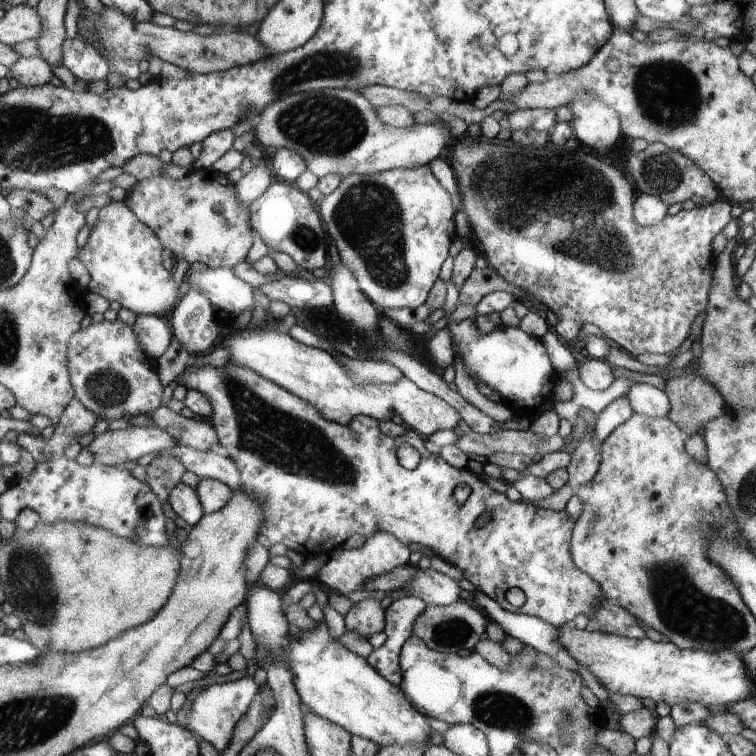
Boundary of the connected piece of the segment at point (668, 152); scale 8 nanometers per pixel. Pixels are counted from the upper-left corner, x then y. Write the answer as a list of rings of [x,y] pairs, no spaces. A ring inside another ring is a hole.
[[[662,142],[649,143],[644,150],[628,154],[628,160],[622,163],[626,172],[634,178],[634,184],[640,188],[640,192],[656,195],[669,206],[692,200],[698,207],[703,207],[720,199],[721,190],[718,190],[717,183],[693,159],[672,150]]]

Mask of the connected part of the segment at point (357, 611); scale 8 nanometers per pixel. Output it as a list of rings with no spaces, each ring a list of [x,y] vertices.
[[[365,598],[354,604],[344,616],[346,625],[345,632],[356,632],[356,634],[360,634],[360,636],[364,636],[368,639],[368,636],[372,636],[372,634],[384,631],[386,609],[382,608],[381,601],[382,600],[376,598]]]

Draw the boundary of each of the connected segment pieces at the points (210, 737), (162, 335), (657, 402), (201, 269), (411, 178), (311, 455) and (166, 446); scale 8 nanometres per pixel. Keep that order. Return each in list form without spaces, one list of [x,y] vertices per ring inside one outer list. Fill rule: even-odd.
[[[251,675],[229,683],[212,684],[208,688],[204,688],[200,695],[196,696],[191,706],[182,705],[176,712],[178,725],[189,728],[194,734],[198,734],[206,742],[210,742],[222,755],[230,745],[238,722],[242,722],[242,718],[246,718],[246,712],[254,704],[254,698],[257,697],[260,690],[260,679],[259,675]]]
[[[138,314],[133,324],[138,334],[138,342],[142,342],[142,350],[150,359],[158,359],[172,342],[171,327],[167,319],[154,314]]]
[[[647,383],[633,384],[626,398],[634,413],[650,418],[664,418],[671,408],[666,391]]]
[[[194,263],[189,264],[183,276],[189,288],[202,290],[218,310],[238,317],[244,310],[254,308],[253,287],[236,277],[233,268],[211,268]]]
[[[428,165],[346,176],[341,178],[338,190],[325,196],[318,208],[342,264],[348,266],[357,278],[358,286],[381,313],[388,308],[418,308],[429,300],[429,293],[439,280],[440,267],[448,258],[448,248],[456,234],[452,218],[456,216],[456,206]]]
[[[190,362],[179,375],[182,386],[204,392],[213,404],[209,422],[218,434],[220,451],[238,466],[241,489],[252,494],[264,510],[266,522],[262,524],[256,540],[267,549],[274,544],[284,544],[306,560],[308,556],[329,555],[354,534],[368,538],[384,530],[394,534],[400,542],[430,548],[438,557],[461,570],[463,578],[510,612],[535,616],[556,628],[561,628],[580,614],[592,620],[594,608],[598,606],[598,600],[603,598],[601,587],[578,568],[570,554],[570,539],[575,524],[569,519],[566,508],[558,512],[523,500],[510,501],[503,488],[494,492],[486,481],[480,480],[470,469],[456,470],[444,462],[440,455],[432,456],[424,448],[426,438],[407,427],[404,427],[404,434],[399,433],[392,438],[384,436],[380,432],[380,424],[368,416],[357,416],[345,425],[330,422],[317,407],[284,390],[278,383],[262,378],[250,368],[226,363],[218,368],[194,368]],[[404,442],[412,444],[422,456],[420,464],[412,470],[406,470],[398,464],[396,450]],[[458,484],[467,484],[471,488],[471,495],[464,503],[458,503],[453,497]],[[488,512],[492,519],[482,528],[476,528],[476,520]],[[510,588],[524,591],[527,601],[522,607],[508,605],[506,592]]]
[[[130,426],[126,430],[106,431],[104,434],[99,434],[94,437],[94,440],[88,444],[85,448],[91,452],[94,463],[98,465],[108,465],[118,467],[124,464],[124,462],[134,462],[145,454],[150,452],[160,453],[169,450],[174,444],[176,444],[172,434],[168,434],[166,430],[162,430],[159,426]]]

